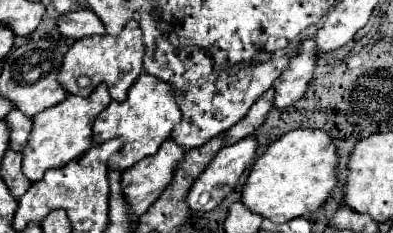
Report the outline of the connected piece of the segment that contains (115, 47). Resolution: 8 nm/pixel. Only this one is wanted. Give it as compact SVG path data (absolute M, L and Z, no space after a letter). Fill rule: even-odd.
M132 21L124 27L120 37L112 35L90 35L84 39L74 41L70 51L64 55L64 63L60 69L60 83L64 83L64 89L72 95L90 95L98 83L106 83L108 91L114 101L124 101L126 91L134 85L142 69L144 59L144 37L142 29ZM86 75L90 79L88 87L78 87L78 77Z

